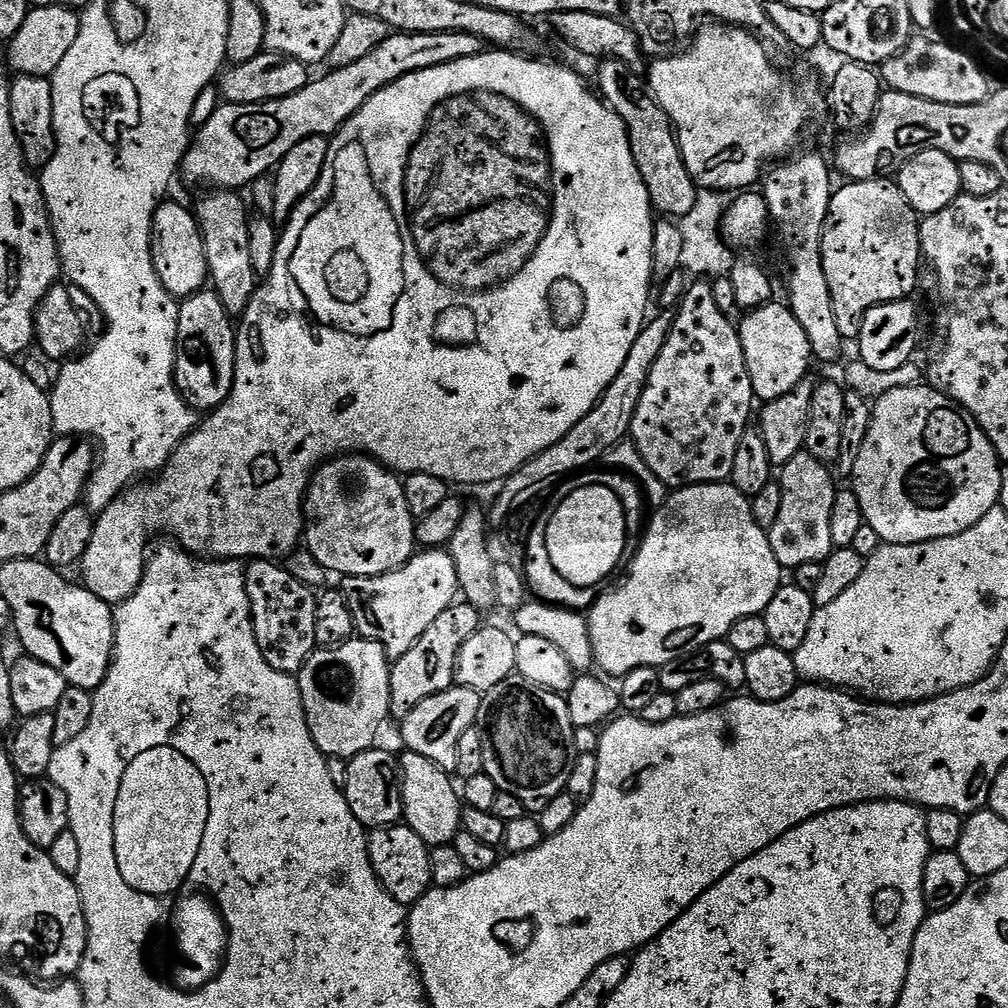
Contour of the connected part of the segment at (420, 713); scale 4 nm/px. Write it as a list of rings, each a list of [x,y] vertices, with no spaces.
[[[453,686],[445,692],[418,702],[418,706],[414,706],[414,710],[410,710],[410,714],[403,717],[401,724],[404,725],[400,728],[401,734],[404,735],[403,747],[407,751],[422,754],[422,758],[430,758],[430,762],[434,762],[445,772],[455,773],[456,747],[462,734],[466,734],[466,730],[473,728],[476,723],[480,697],[481,693],[474,690]]]

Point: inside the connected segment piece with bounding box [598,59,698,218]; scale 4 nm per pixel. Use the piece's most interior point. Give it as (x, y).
(652, 134)

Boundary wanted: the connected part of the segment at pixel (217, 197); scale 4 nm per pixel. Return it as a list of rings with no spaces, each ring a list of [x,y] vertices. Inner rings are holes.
[[[212,190],[209,196],[194,204],[194,215],[206,246],[206,262],[211,287],[218,294],[222,306],[226,306],[229,316],[243,317],[250,298],[258,290],[258,277],[250,262],[250,234],[248,222],[250,212],[244,209],[237,193],[232,190]]]

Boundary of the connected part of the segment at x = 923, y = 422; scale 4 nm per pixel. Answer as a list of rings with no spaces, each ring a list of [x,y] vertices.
[[[917,386],[914,388],[899,388],[890,390],[886,395],[872,404],[872,421],[866,434],[866,442],[862,442],[862,450],[858,454],[858,460],[850,477],[851,487],[856,493],[858,502],[862,506],[864,523],[874,526],[874,531],[880,535],[881,541],[886,544],[925,544],[938,538],[950,538],[954,534],[962,534],[970,530],[986,514],[990,514],[992,508],[1000,502],[1002,490],[1002,474],[1000,473],[1002,461],[996,455],[994,446],[988,440],[988,435],[980,428],[980,423],[969,414],[965,408],[957,405],[955,400],[945,396],[943,392],[932,386]]]

